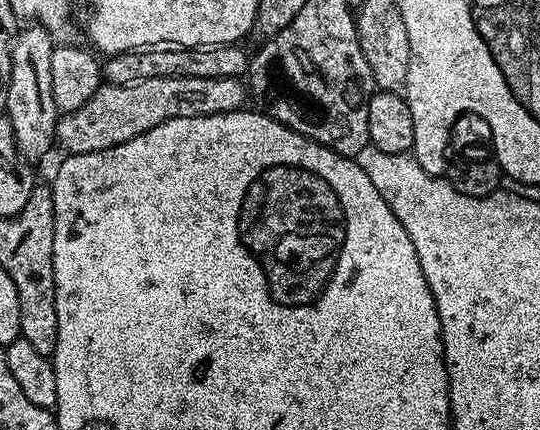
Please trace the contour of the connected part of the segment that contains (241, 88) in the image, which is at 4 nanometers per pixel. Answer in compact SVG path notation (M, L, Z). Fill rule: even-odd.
M152 77L132 85L106 83L76 111L67 111L58 120L57 146L71 155L96 153L124 145L148 129L156 129L164 121L176 117L200 117L240 111L247 106L248 87L241 78Z

